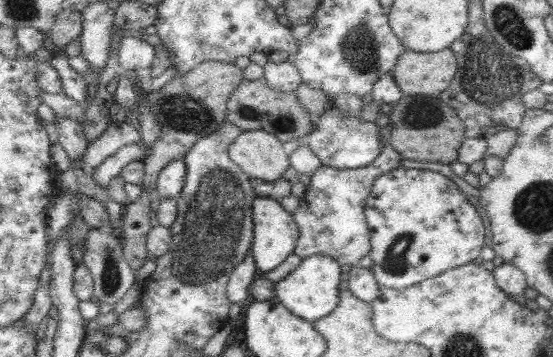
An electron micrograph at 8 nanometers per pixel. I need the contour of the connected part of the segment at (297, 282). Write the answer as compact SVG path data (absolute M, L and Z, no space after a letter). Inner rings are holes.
M314 255L304 258L300 265L292 270L284 279L276 282L277 297L281 304L284 304L292 313L308 321L318 321L332 315L341 302L340 284L346 276L340 268L341 263L334 260L330 255Z

